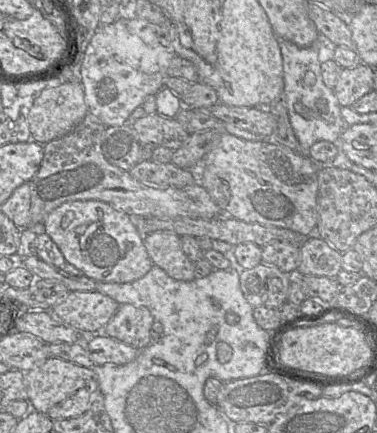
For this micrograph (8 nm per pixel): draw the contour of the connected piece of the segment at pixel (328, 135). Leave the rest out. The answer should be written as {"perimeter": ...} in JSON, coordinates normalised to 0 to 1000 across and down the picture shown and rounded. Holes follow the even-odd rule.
{"perimeter":[[[735,88],[735,92],[751,143],[751,226],[772,291],[801,346],[817,356],[822,339],[844,326],[870,326],[886,333],[902,321],[920,289],[905,268],[905,242],[886,210],[870,203],[854,182],[851,143],[846,141],[846,90],[820,109],[793,109],[751,88]],[[817,166],[830,166],[838,176],[838,189],[830,199],[814,199],[806,192],[806,178]],[[849,229],[867,233],[867,261],[870,268],[883,273],[883,284],[867,284],[844,261],[841,236]]]}

